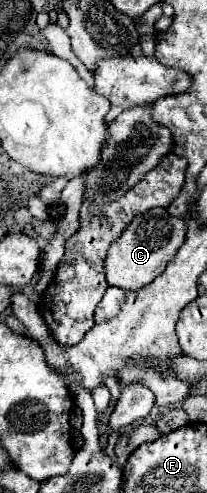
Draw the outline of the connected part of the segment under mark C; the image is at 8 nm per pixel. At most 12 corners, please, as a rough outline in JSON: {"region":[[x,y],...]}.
{"region":[[165,208],[111,244],[109,286],[139,290],[163,274],[187,224]]}

